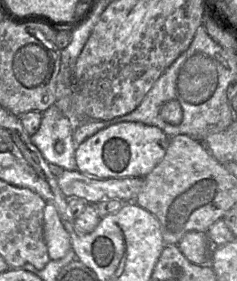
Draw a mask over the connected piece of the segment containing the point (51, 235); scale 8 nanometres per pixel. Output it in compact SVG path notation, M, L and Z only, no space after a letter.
M51 202L44 208L44 237L51 260L63 258L72 249L70 236Z

